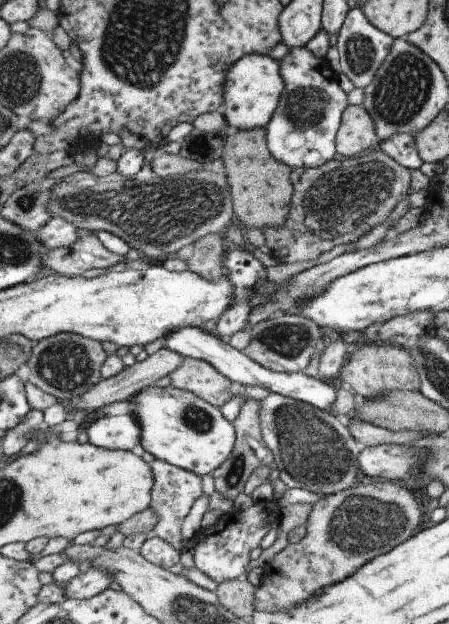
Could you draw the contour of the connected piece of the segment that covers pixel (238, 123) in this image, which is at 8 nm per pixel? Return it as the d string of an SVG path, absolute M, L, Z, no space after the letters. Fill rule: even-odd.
M250 54L240 58L229 67L223 89L224 111L231 130L251 130L267 126L277 110L281 95L285 90L285 81L281 76L278 60L267 55Z

